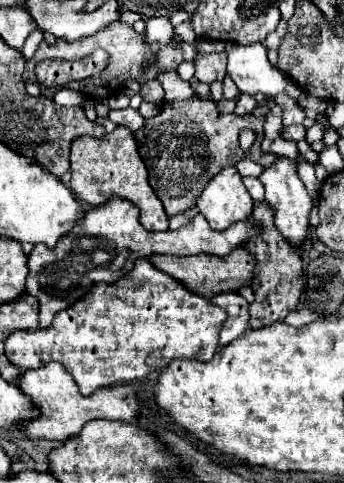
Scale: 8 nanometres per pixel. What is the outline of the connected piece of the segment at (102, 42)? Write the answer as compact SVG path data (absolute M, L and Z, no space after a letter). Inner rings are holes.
M110 23L106 25L104 29L100 29L96 35L90 35L86 39L80 39L80 41L74 41L74 43L66 43L66 41L58 41L56 45L46 45L42 43L36 51L36 55L26 63L26 73L24 73L24 81L32 81L34 75L32 75L32 69L38 61L42 59L68 59L68 61L74 61L74 59L82 59L86 57L88 53L92 53L94 49L102 47L106 53L108 53L108 67L104 69L104 73L98 73L98 75L92 75L88 79L82 79L82 81L72 81L68 87L70 89L76 89L80 93L84 93L86 97L90 99L98 99L98 97L106 97L108 93L112 93L110 89L118 89L120 83L124 79L138 79L138 81L148 81L148 79L154 79L158 73L162 71L172 71L178 67L180 63L180 53L176 53L176 49L162 49L160 53L152 53L142 41L140 41L140 33L136 33L130 25L126 23ZM102 77L106 79L106 87L102 87Z

